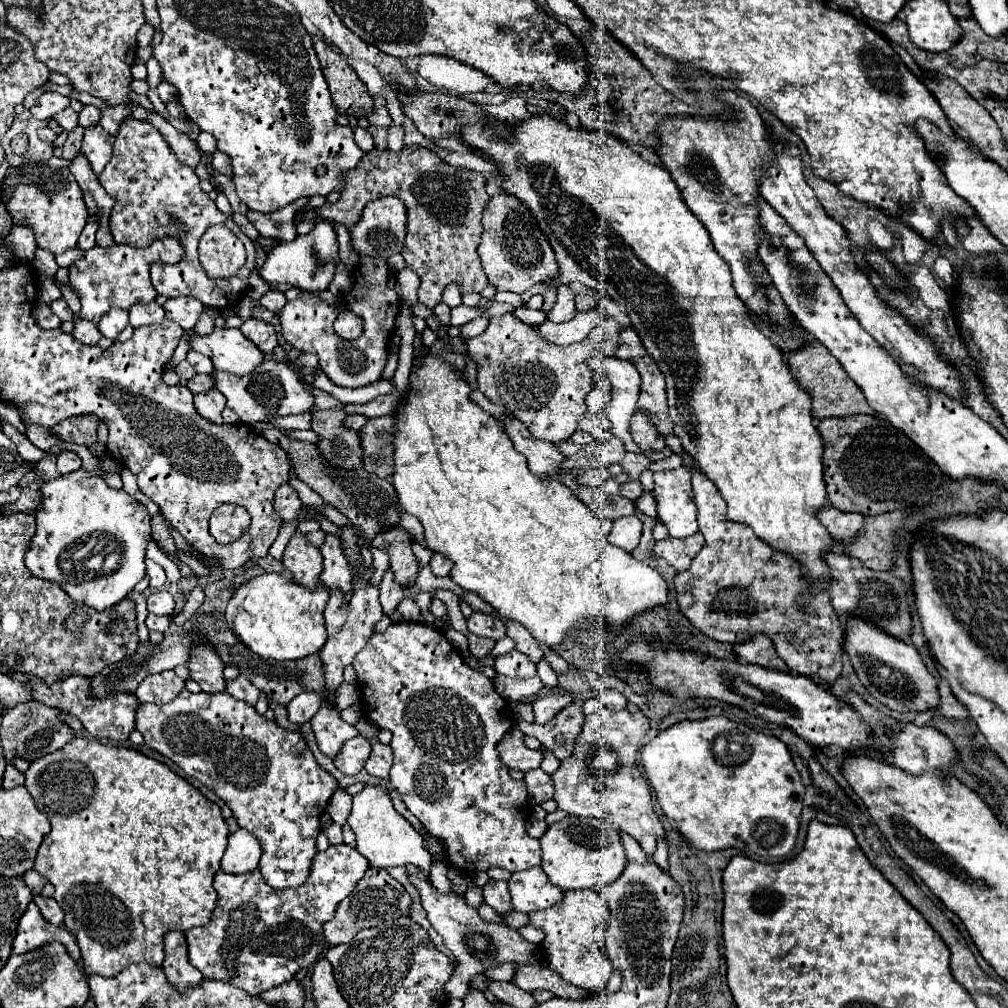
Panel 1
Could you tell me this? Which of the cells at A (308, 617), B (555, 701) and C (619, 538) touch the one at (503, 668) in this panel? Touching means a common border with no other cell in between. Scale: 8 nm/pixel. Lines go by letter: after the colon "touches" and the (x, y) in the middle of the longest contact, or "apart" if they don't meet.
A: apart
B: apart
C: apart

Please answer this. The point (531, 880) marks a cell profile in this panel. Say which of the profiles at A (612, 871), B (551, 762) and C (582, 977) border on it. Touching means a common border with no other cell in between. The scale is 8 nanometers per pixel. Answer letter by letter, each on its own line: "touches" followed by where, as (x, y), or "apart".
A: touches (548, 880)
B: apart
C: touches (549, 906)

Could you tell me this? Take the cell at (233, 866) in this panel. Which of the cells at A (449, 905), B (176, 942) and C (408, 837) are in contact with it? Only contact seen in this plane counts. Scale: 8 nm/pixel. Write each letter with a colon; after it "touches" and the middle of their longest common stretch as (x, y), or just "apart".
A: apart
B: apart
C: apart

